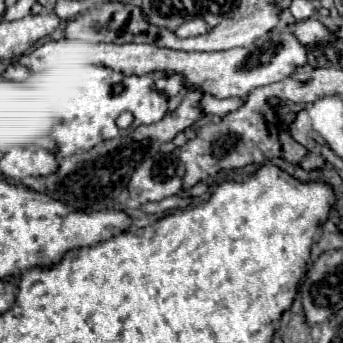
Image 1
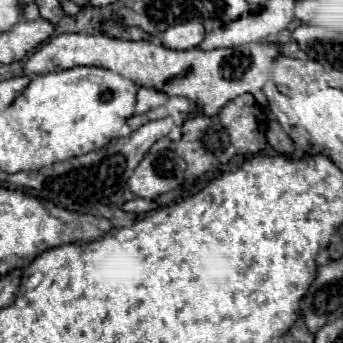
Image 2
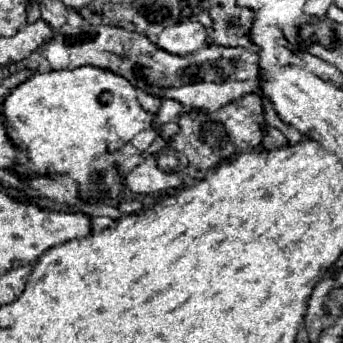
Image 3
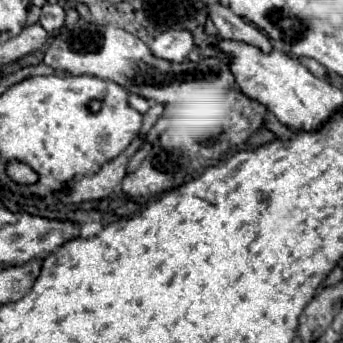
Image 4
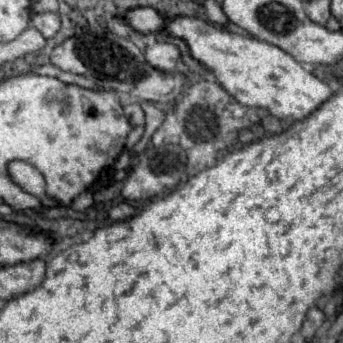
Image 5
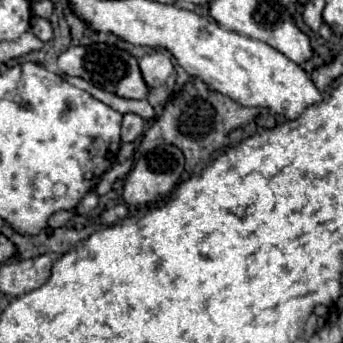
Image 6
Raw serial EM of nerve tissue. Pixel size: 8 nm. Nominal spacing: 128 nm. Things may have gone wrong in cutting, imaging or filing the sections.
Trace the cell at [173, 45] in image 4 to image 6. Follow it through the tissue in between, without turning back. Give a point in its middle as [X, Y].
[157, 68]

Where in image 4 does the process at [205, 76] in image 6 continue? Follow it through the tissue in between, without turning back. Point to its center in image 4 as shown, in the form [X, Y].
[300, 101]

